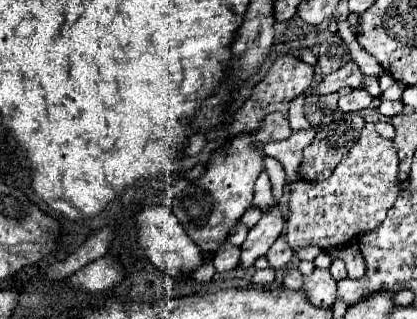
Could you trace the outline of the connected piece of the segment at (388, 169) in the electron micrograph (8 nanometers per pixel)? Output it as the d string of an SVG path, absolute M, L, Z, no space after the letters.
M365 123L359 141L347 155L343 155L329 179L325 179L323 183L307 183L297 179L303 150L315 135L316 129L312 127L307 131L293 133L285 141L263 145L265 155L279 159L289 177L291 197L287 215L287 241L291 247L295 247L295 251L309 245L317 245L321 249L347 245L361 231L371 231L379 227L399 193L399 157L395 153L393 141L379 137L373 123Z

